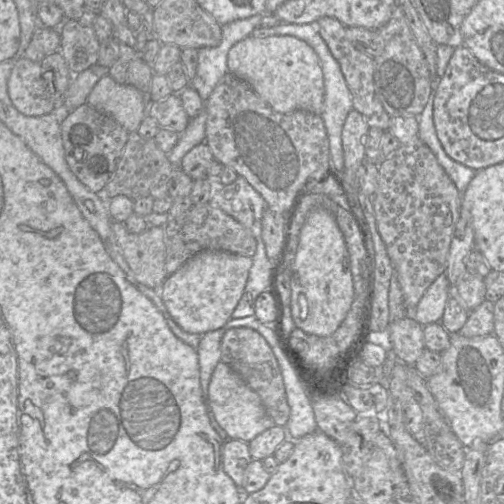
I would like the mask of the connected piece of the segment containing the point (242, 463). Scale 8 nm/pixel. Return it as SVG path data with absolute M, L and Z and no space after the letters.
M240 440L224 442L222 449L223 469L241 491L246 468L252 460L248 443Z

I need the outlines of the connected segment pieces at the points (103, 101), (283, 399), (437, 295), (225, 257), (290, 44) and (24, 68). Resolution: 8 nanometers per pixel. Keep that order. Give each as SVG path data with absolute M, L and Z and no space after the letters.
M108 74L100 78L87 98L87 104L116 120L127 132L136 131L152 101L136 87L119 84Z
M250 327L230 328L221 339L221 360L229 365L259 395L274 423L285 427L290 416L290 407L279 364L265 338Z
M441 274L428 287L424 295L412 311L412 317L422 326L441 322L446 302L453 293L446 274Z
M204 250L185 262L175 273L168 275L159 293L174 320L185 332L205 334L225 325L232 319L252 265L252 257L223 250Z
M248 36L232 46L227 58L228 72L247 82L274 111L288 114L303 110L321 115L324 103L323 74L315 51L294 36Z
M23 56L13 65L7 82L7 92L14 107L26 116L41 116L54 112L58 105L53 80L47 82L43 74L52 72L41 66L40 62L34 62Z

